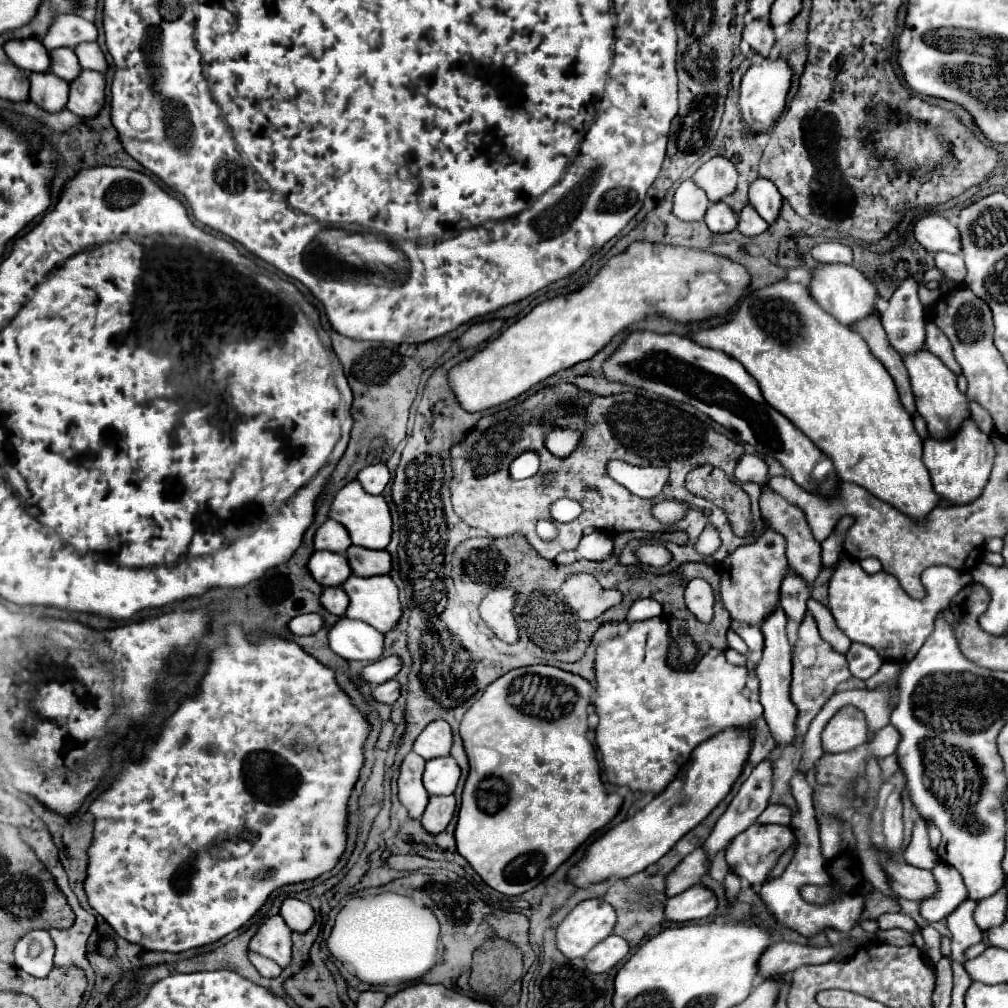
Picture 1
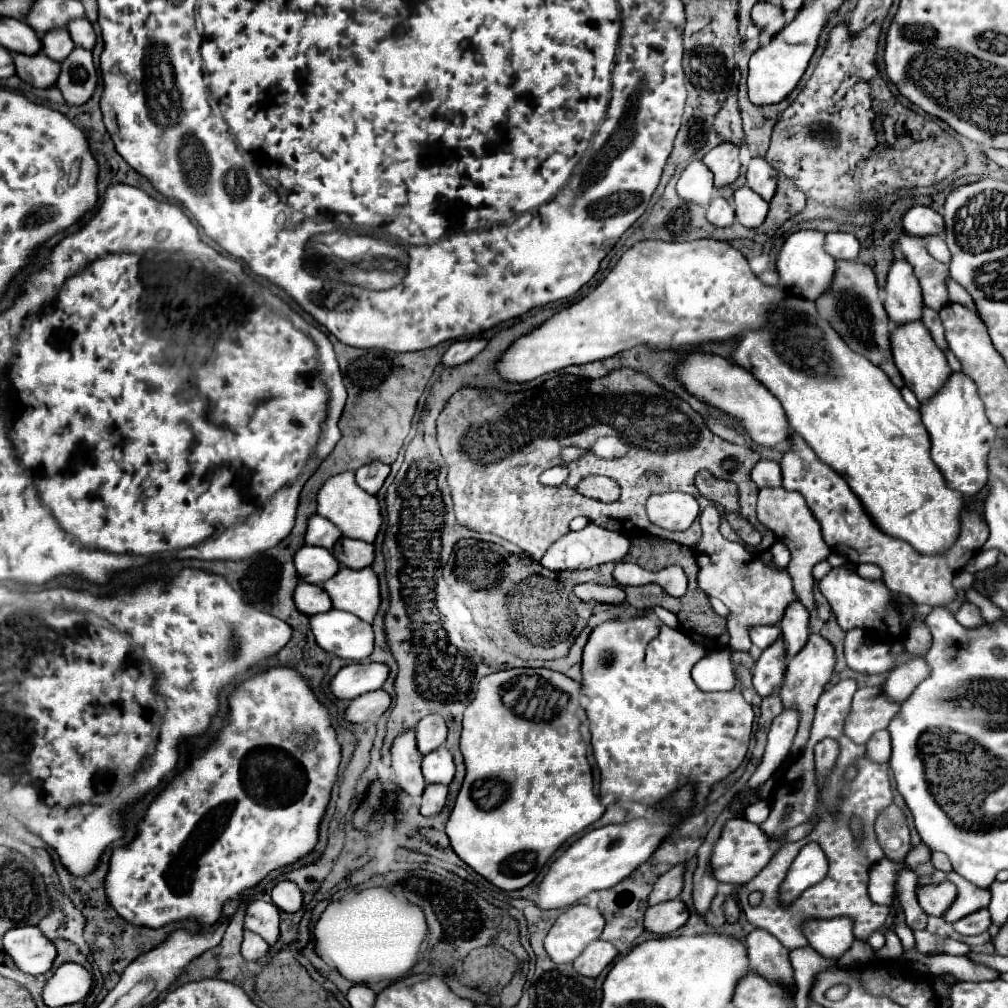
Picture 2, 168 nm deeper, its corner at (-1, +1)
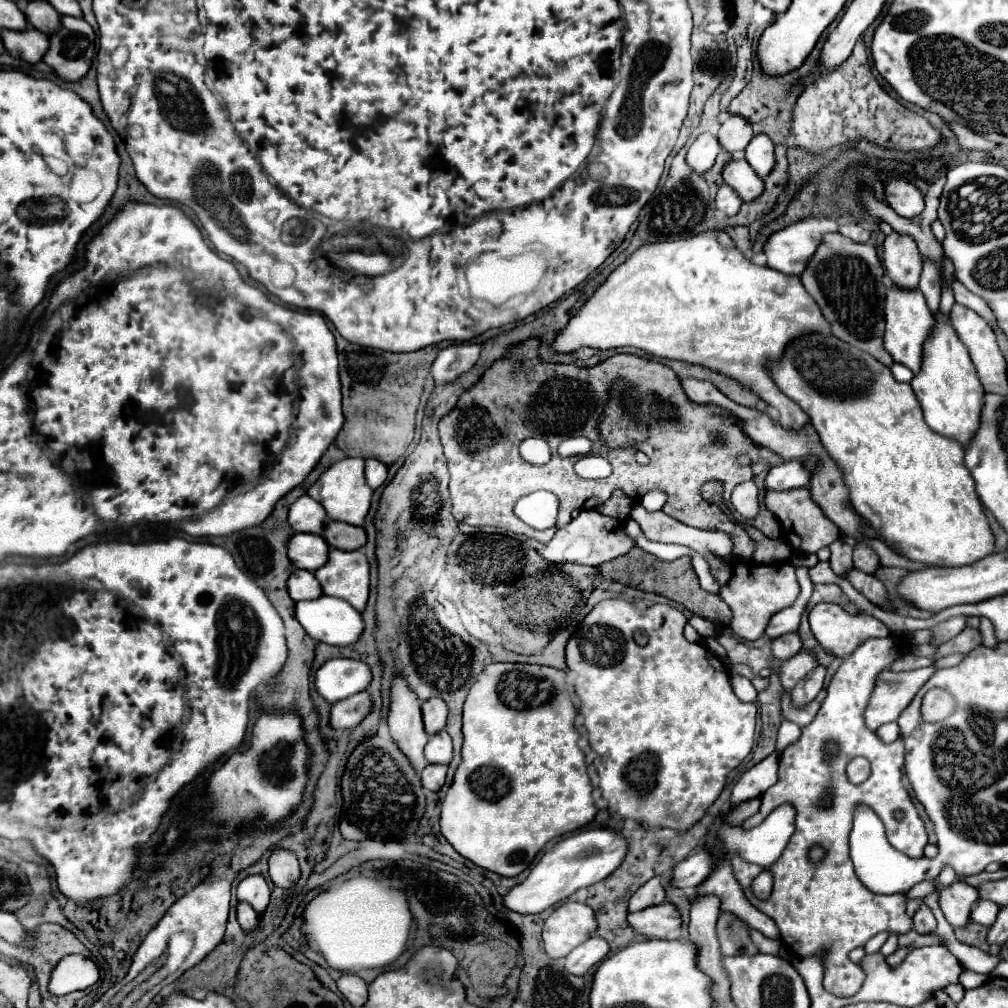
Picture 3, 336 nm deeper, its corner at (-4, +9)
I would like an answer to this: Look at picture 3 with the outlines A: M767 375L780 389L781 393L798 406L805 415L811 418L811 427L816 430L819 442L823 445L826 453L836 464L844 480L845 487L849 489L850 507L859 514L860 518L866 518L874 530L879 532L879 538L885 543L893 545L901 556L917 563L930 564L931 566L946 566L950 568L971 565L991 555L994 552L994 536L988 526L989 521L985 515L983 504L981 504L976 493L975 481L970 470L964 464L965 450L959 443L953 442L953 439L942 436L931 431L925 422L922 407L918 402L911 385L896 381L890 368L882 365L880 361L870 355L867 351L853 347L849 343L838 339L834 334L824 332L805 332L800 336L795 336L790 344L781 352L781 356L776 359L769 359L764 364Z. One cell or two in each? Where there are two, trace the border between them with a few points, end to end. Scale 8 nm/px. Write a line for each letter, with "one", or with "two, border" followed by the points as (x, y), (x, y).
A: one

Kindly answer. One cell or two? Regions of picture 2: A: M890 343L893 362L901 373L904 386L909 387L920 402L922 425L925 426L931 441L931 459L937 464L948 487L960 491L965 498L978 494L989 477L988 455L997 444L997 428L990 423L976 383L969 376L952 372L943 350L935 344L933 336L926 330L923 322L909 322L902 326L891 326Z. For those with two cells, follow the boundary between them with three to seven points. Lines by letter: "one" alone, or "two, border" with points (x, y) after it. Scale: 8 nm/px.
A: two, border (952, 372), (938, 391), (920, 403)

